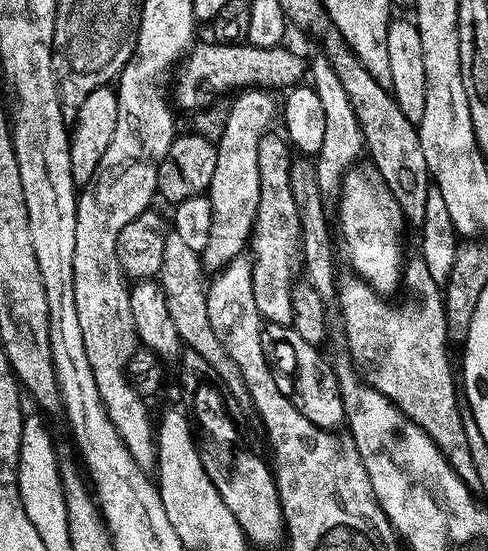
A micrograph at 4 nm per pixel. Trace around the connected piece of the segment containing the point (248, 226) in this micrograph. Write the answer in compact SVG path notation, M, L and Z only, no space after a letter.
M250 87L238 92L232 98L233 105L228 106L227 128L223 130L223 139L216 142L217 158L215 159L215 175L211 175L211 183L207 196L213 211L211 239L207 247L199 254L201 264L209 271L220 271L232 263L234 259L246 252L253 236L253 224L259 211L259 141L265 133L274 128L273 116L278 116L279 105L273 102L274 94L261 87Z

